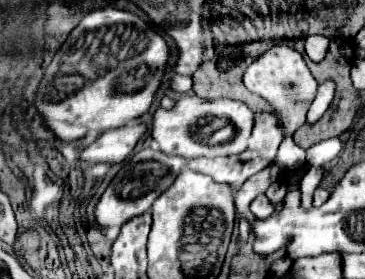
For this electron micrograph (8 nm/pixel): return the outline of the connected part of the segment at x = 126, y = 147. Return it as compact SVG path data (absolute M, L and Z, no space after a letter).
M126 125L102 133L94 143L80 151L80 161L88 163L122 163L142 139L144 125Z

